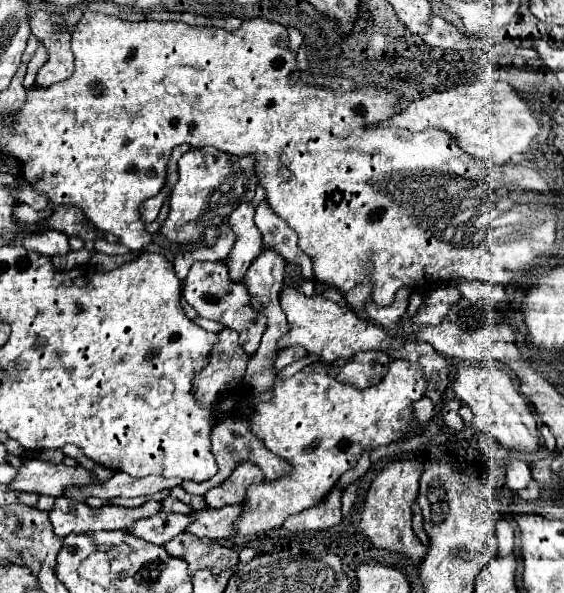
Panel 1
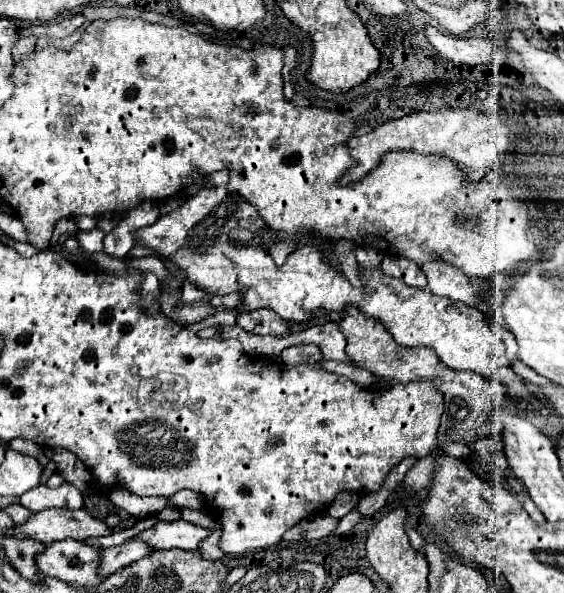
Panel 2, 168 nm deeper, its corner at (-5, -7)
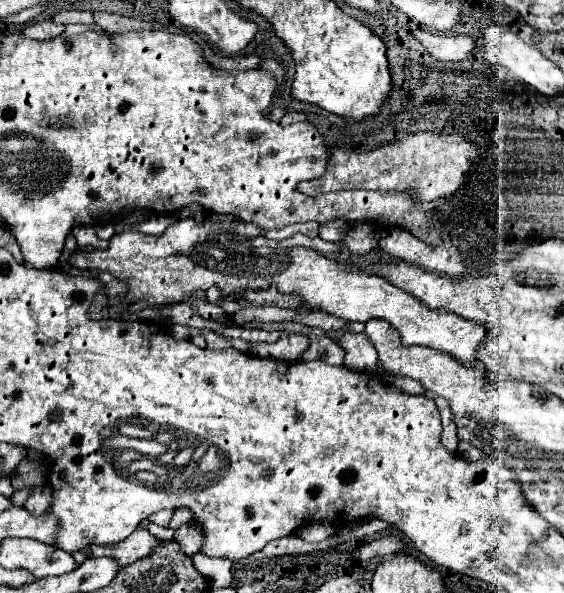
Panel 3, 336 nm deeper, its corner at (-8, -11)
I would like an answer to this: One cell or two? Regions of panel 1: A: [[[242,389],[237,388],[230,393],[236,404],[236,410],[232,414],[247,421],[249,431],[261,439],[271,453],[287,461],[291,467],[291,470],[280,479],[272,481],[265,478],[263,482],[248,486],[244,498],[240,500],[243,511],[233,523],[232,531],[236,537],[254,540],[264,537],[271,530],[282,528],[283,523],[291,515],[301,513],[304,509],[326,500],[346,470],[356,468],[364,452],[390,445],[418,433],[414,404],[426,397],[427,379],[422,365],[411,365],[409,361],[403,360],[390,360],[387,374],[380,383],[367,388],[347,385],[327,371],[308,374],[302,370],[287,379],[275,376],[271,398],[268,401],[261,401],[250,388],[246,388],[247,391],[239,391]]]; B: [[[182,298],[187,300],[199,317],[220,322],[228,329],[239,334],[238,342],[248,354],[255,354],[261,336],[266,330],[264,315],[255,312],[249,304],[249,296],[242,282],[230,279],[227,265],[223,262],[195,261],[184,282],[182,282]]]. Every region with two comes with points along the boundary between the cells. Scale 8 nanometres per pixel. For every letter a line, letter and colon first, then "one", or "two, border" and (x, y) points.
A: one
B: one

